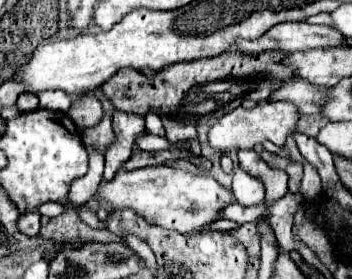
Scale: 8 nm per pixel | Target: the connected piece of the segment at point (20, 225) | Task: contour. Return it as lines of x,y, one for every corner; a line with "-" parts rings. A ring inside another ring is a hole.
29,213
29,215
21,215
19,219
17,219
17,229
23,233
23,235
27,235
27,237
35,237
35,235
39,235
39,213

